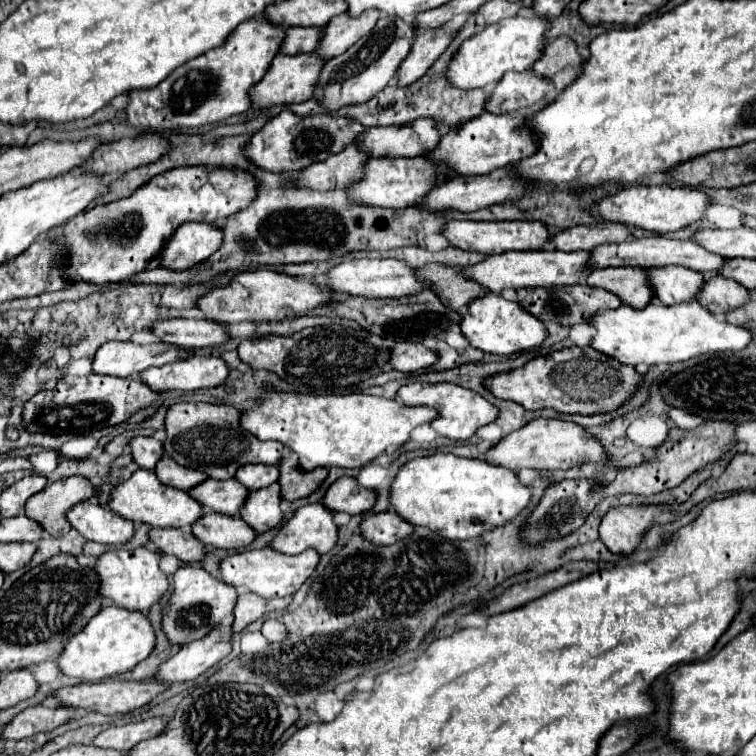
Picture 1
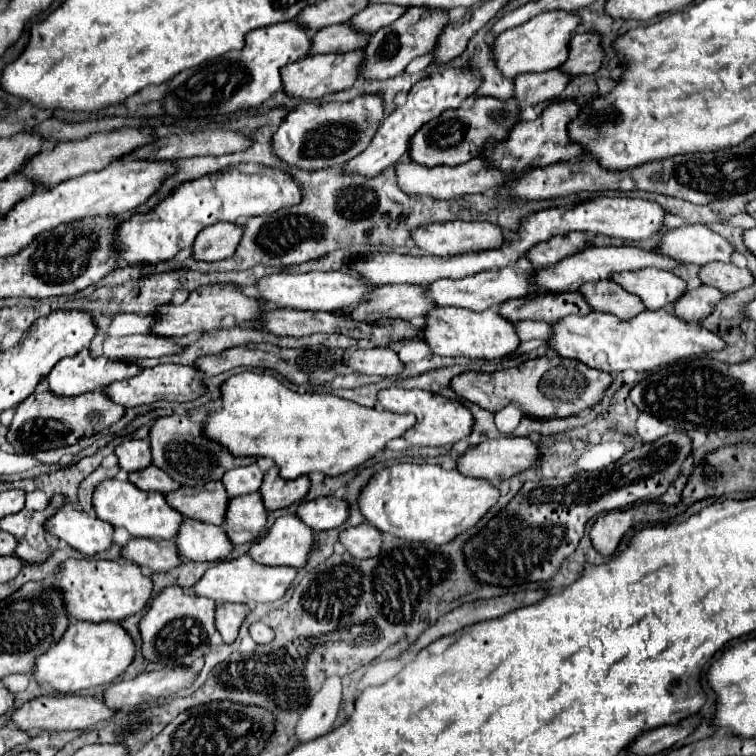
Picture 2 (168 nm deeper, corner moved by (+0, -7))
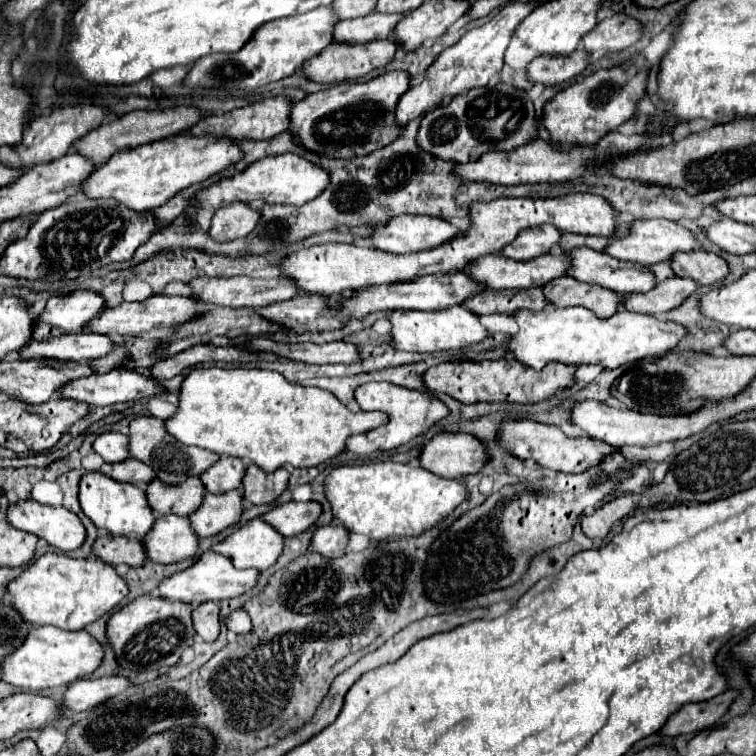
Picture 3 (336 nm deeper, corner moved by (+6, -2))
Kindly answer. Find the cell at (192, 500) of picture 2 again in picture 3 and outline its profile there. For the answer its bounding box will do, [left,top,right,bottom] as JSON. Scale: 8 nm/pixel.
[146,477,204,515]

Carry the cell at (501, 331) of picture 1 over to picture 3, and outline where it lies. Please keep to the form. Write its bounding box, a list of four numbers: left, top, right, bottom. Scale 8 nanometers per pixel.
[392,305,488,353]

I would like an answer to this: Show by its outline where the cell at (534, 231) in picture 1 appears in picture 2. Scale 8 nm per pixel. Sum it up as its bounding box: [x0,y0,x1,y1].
[412,222,502,256]

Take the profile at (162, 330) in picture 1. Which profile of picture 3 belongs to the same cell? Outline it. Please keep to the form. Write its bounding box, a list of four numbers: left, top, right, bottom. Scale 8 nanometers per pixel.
[18,333,116,361]

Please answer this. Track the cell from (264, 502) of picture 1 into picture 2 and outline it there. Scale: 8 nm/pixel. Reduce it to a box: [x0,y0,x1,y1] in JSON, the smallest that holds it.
[224,492,266,544]

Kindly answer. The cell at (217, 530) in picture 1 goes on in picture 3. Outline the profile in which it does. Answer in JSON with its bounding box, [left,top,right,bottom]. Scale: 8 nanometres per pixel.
[144,515,200,563]

